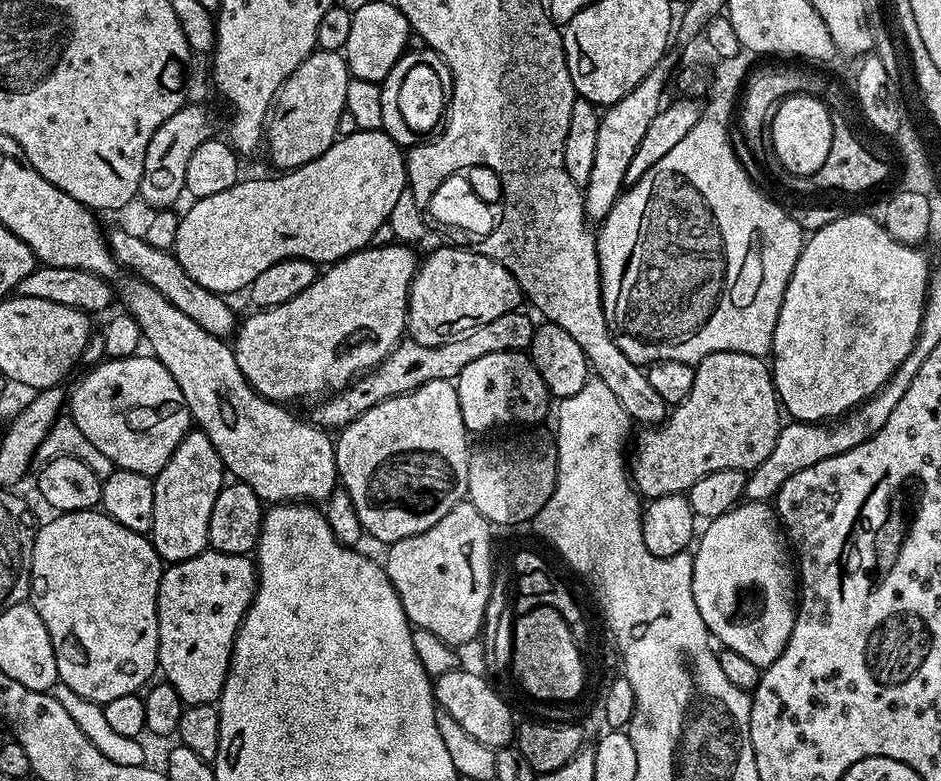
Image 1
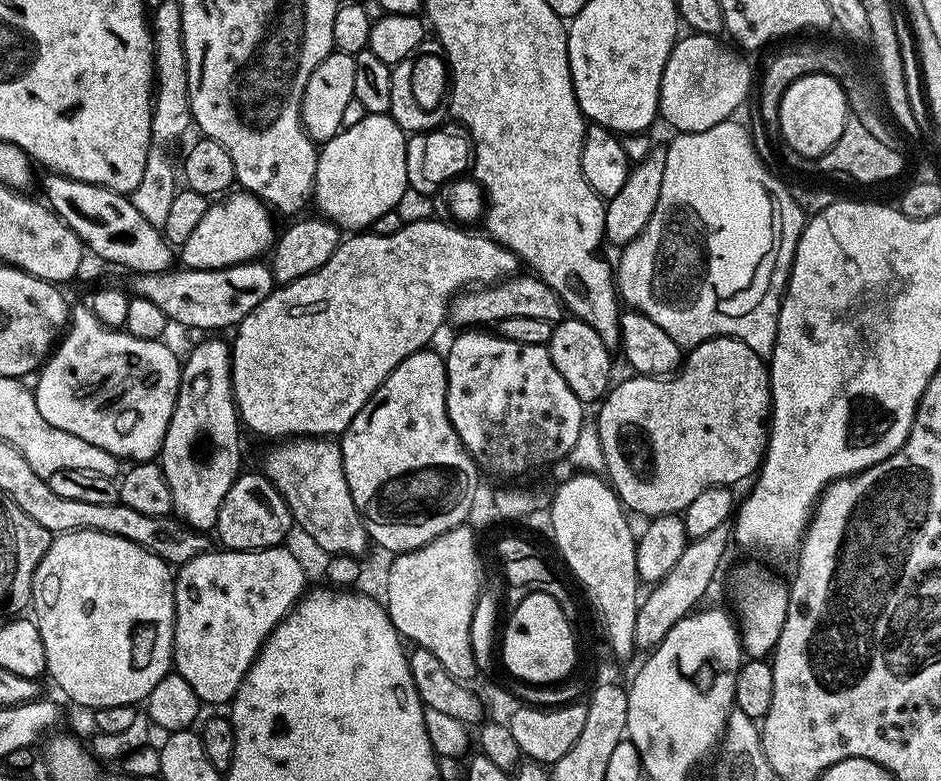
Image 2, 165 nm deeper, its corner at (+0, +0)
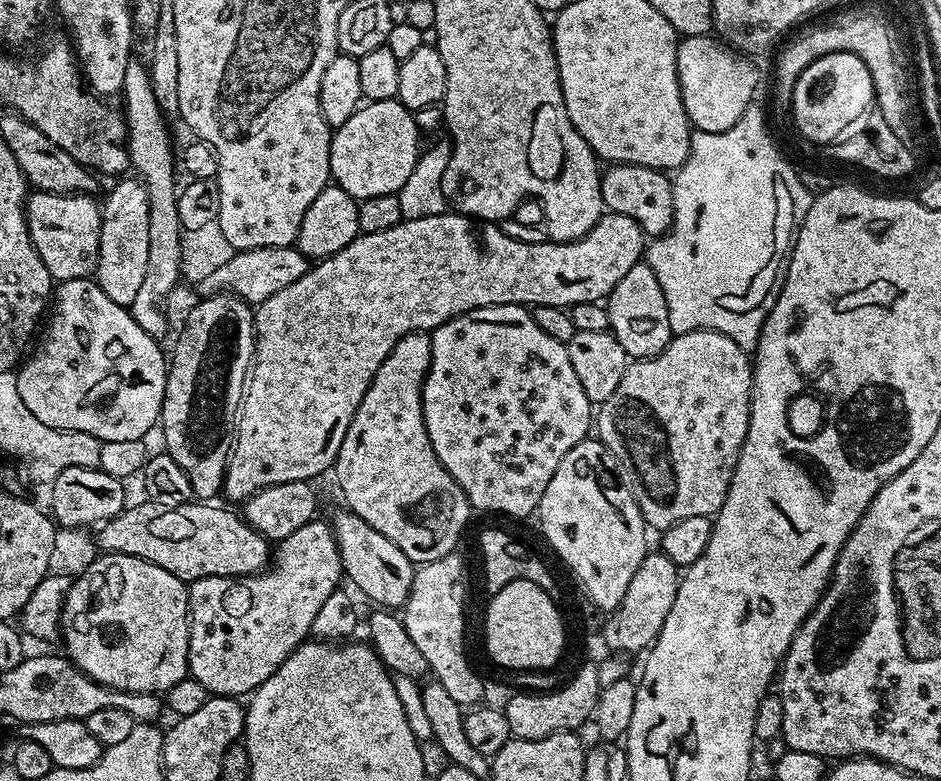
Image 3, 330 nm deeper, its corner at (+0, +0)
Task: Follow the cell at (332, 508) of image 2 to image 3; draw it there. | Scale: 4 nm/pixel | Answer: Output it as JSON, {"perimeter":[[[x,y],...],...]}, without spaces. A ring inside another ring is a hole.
{"perimeter":[[[343,510],[330,520],[336,535],[336,545],[340,551],[340,567],[343,575],[352,579],[351,587],[361,592],[368,600],[384,610],[400,610],[408,601],[414,565],[390,538],[378,534],[365,520],[353,516],[351,511]]]}

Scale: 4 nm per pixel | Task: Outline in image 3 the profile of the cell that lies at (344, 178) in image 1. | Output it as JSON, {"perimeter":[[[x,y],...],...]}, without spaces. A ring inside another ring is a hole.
{"perimeter":[[[399,99],[365,103],[332,133],[330,170],[335,187],[346,190],[357,202],[399,193],[422,151],[420,136],[415,115]]]}

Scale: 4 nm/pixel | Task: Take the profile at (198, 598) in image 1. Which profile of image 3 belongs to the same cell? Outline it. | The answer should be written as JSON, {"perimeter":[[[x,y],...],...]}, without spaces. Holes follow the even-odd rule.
{"perimeter":[[[314,518],[279,541],[275,545],[270,567],[255,576],[204,576],[191,581],[187,585],[188,670],[191,679],[202,682],[202,686],[206,686],[213,696],[244,698],[255,692],[262,682],[266,682],[266,678],[280,669],[294,649],[309,639],[314,617],[322,602],[326,602],[326,598],[330,598],[330,594],[334,594],[341,584],[342,569],[336,535],[331,523],[324,521],[323,524],[320,518]]]}

